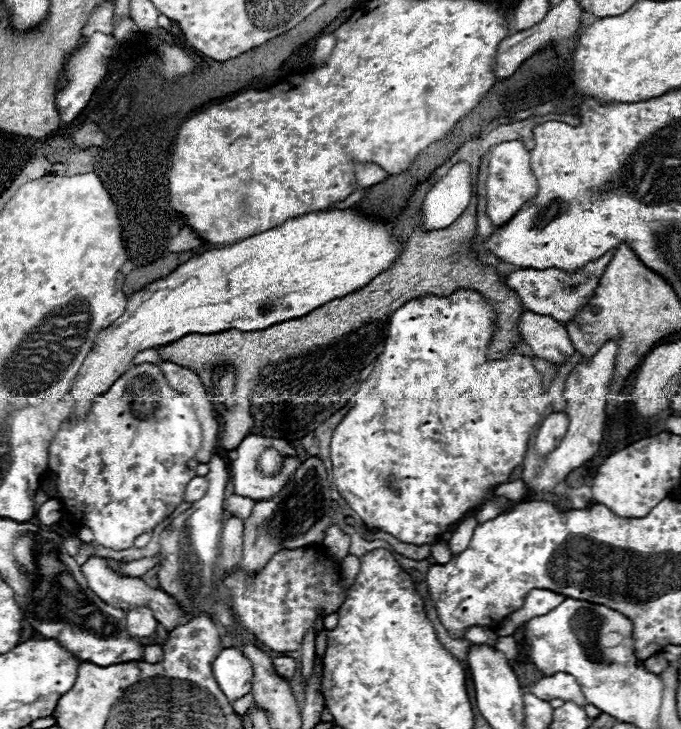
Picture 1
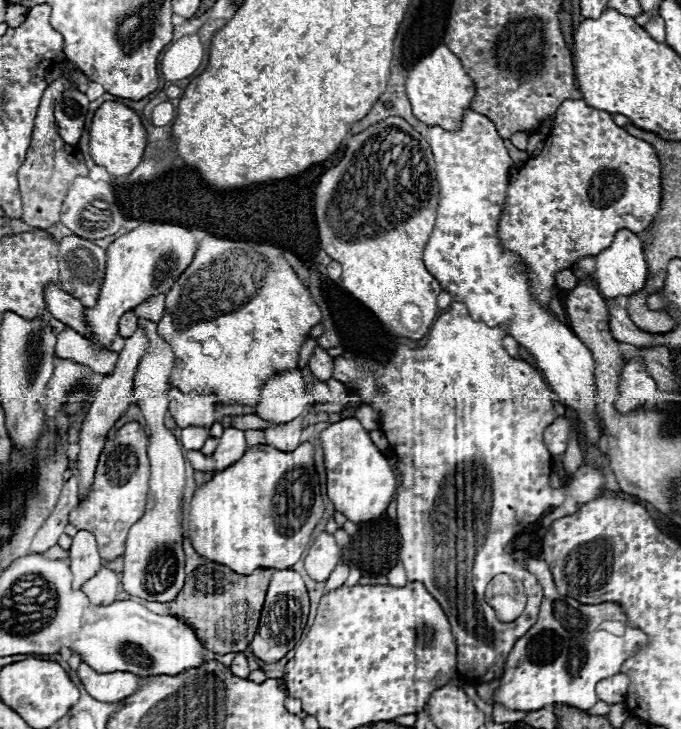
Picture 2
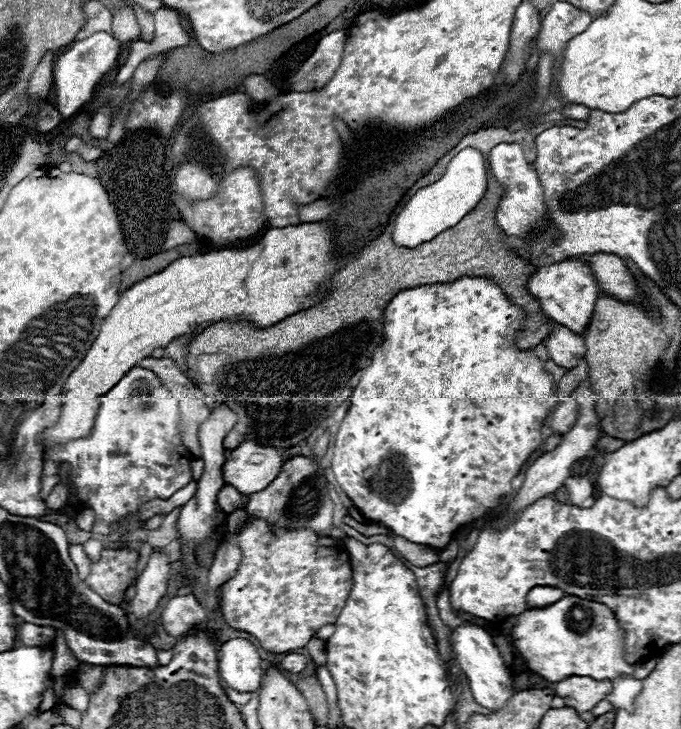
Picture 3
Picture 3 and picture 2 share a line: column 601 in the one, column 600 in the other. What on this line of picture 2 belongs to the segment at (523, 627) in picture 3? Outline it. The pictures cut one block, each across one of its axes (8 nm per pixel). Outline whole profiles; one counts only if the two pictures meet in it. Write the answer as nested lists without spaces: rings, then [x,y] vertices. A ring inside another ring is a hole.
[[[530,558],[528,570],[544,588],[540,616],[538,622],[514,644],[494,702],[500,702],[508,710],[524,712],[540,710],[554,702],[590,710],[598,702],[594,692],[596,684],[602,678],[618,674],[622,664],[648,644],[648,636],[640,628],[630,626],[620,604],[580,604],[574,598],[560,596],[544,560]],[[614,622],[620,622],[624,628],[620,632],[610,632],[608,624]]]

